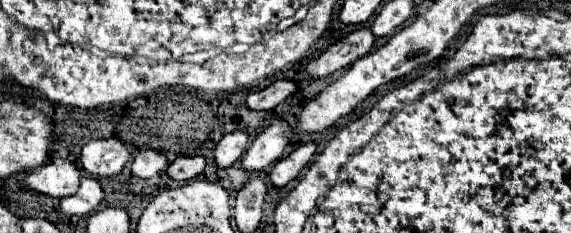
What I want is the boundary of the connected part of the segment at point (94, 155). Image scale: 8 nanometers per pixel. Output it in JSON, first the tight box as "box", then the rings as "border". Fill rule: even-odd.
{"box":[82,139,130,177],"border":[[[96,139],[90,141],[82,147],[82,169],[86,173],[90,173],[92,177],[110,177],[110,175],[118,175],[126,161],[130,159],[130,151],[126,149],[126,145],[116,139]]]}

